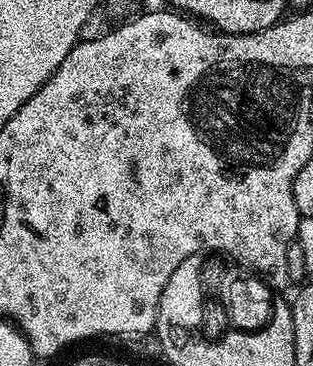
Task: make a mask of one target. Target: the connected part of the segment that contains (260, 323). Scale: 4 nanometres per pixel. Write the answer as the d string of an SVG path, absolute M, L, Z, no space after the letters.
M207 253L207 265L201 269L201 285L207 289L207 295L199 297L205 303L205 307L199 307L201 319L217 321L217 333L207 345L221 341L229 329L267 329L273 316L275 291L262 276L220 253Z

